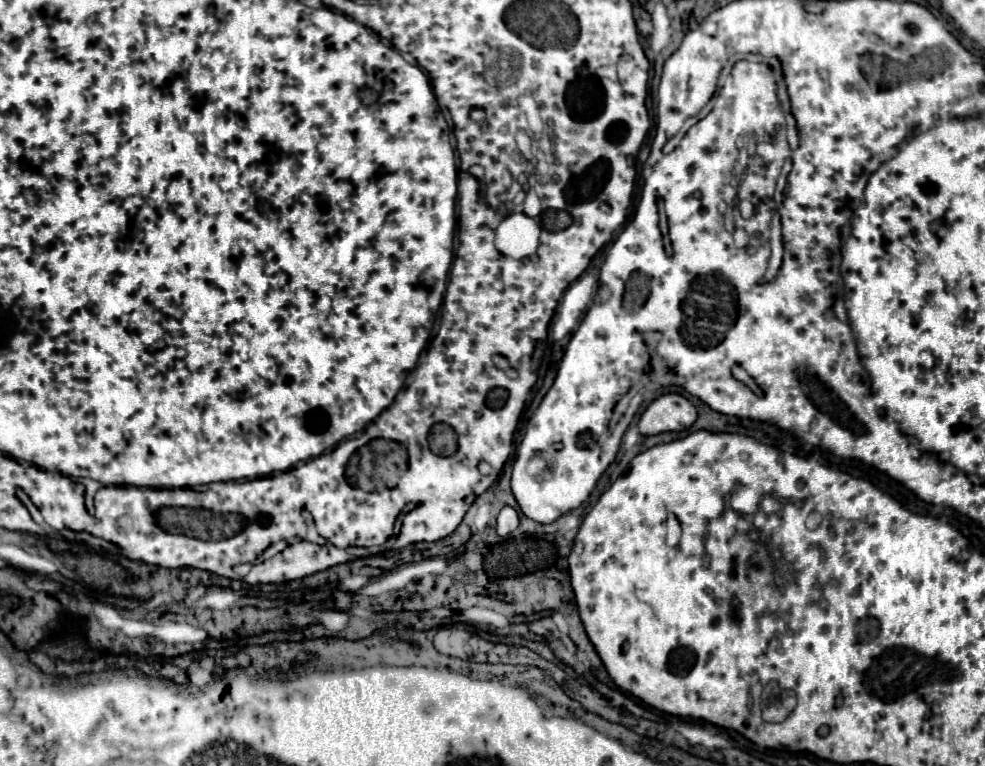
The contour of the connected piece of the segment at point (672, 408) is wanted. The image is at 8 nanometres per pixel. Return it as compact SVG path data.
M664 393L656 397L640 417L638 429L642 435L662 431L682 431L696 421L696 407L680 393Z

